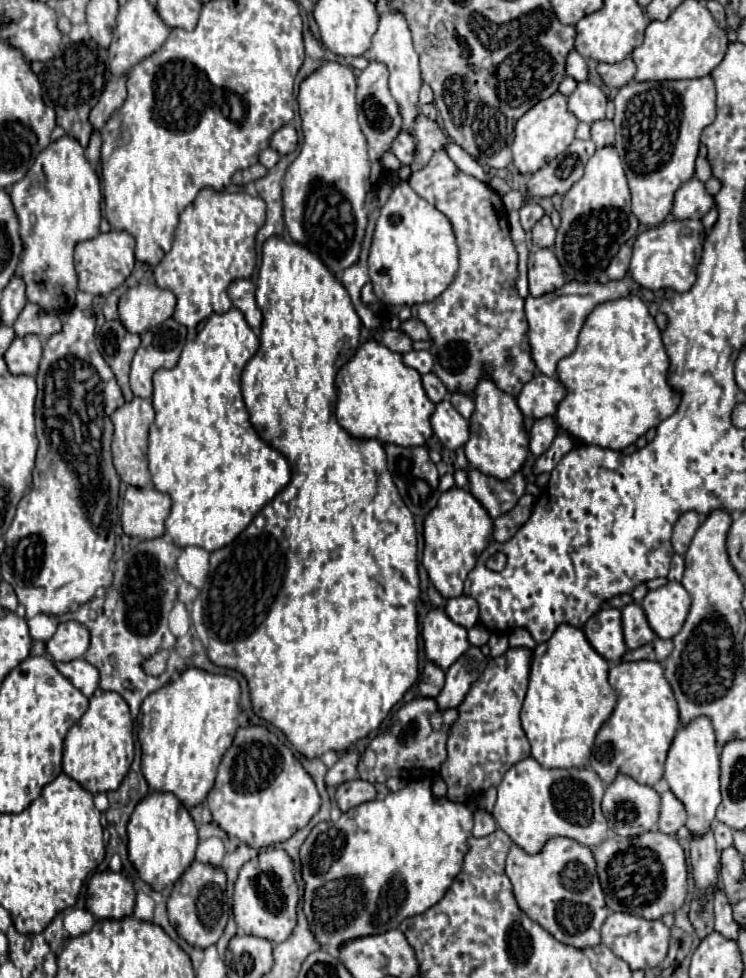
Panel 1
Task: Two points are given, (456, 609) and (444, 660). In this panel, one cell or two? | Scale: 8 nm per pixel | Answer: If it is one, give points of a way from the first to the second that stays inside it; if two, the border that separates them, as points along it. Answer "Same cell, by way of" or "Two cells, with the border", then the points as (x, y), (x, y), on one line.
Two cells, with the border (445, 607), (446, 614), (448, 614), (448, 616), (454, 622), (457, 622), (458, 624), (460, 624), (460, 626), (464, 626), (464, 628), (467, 629)

